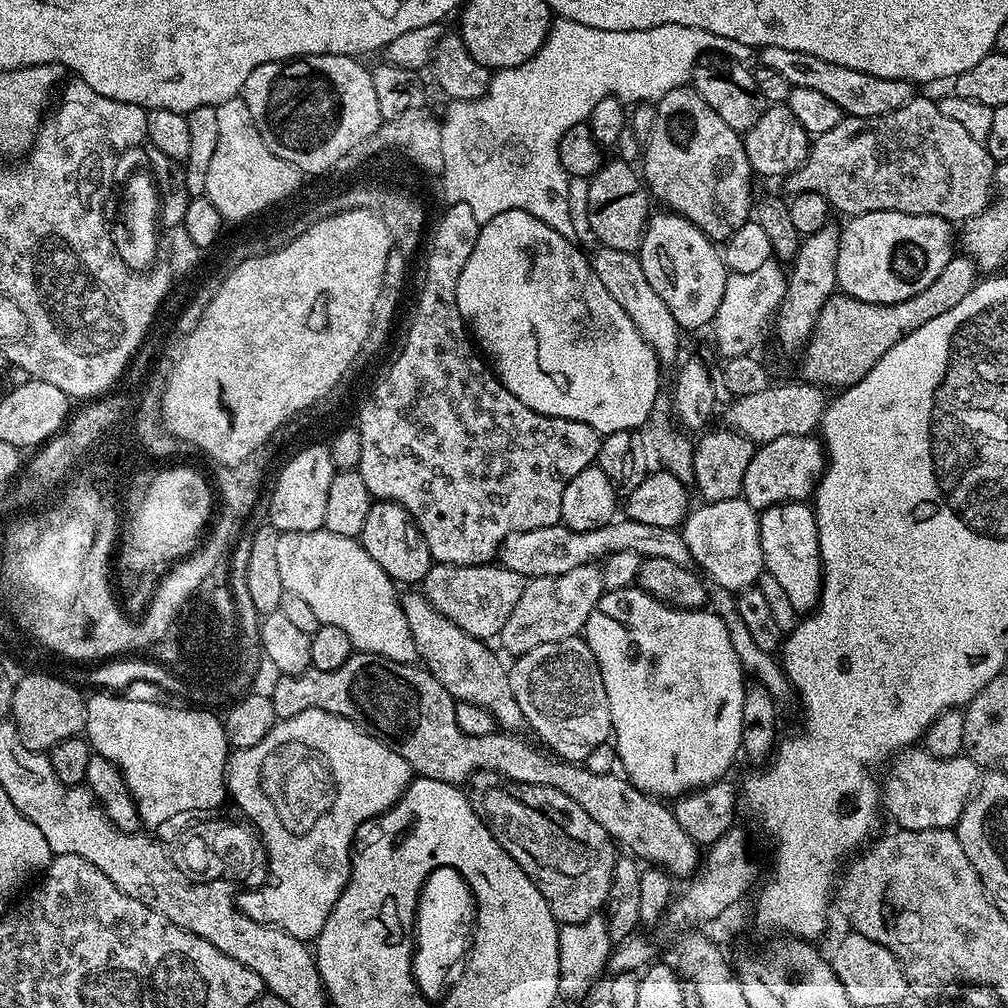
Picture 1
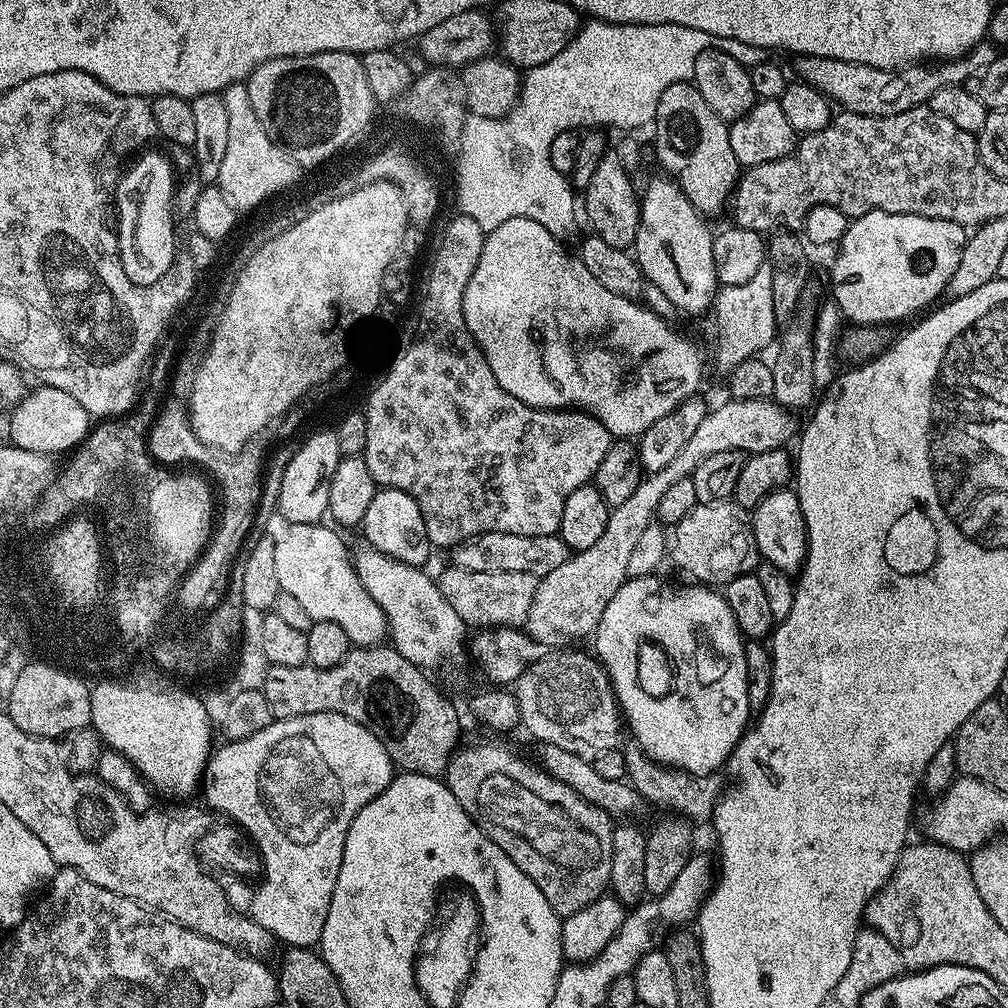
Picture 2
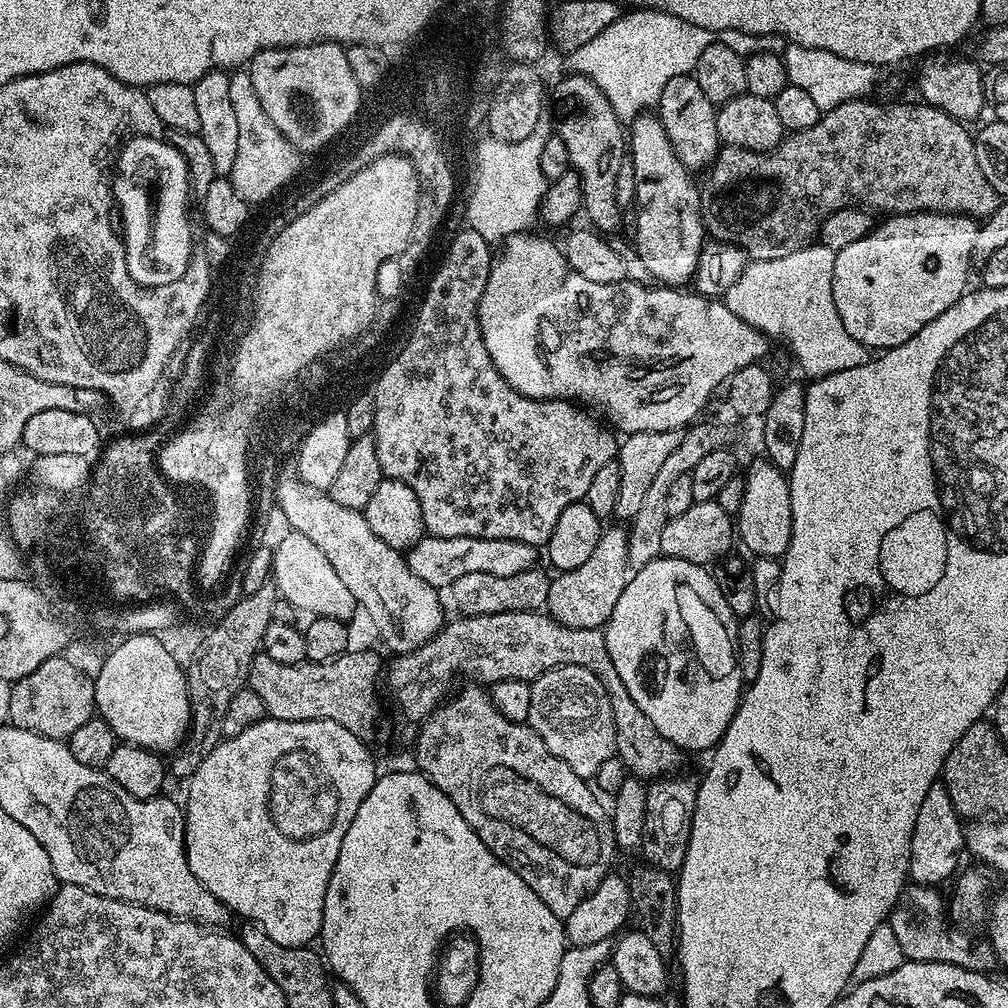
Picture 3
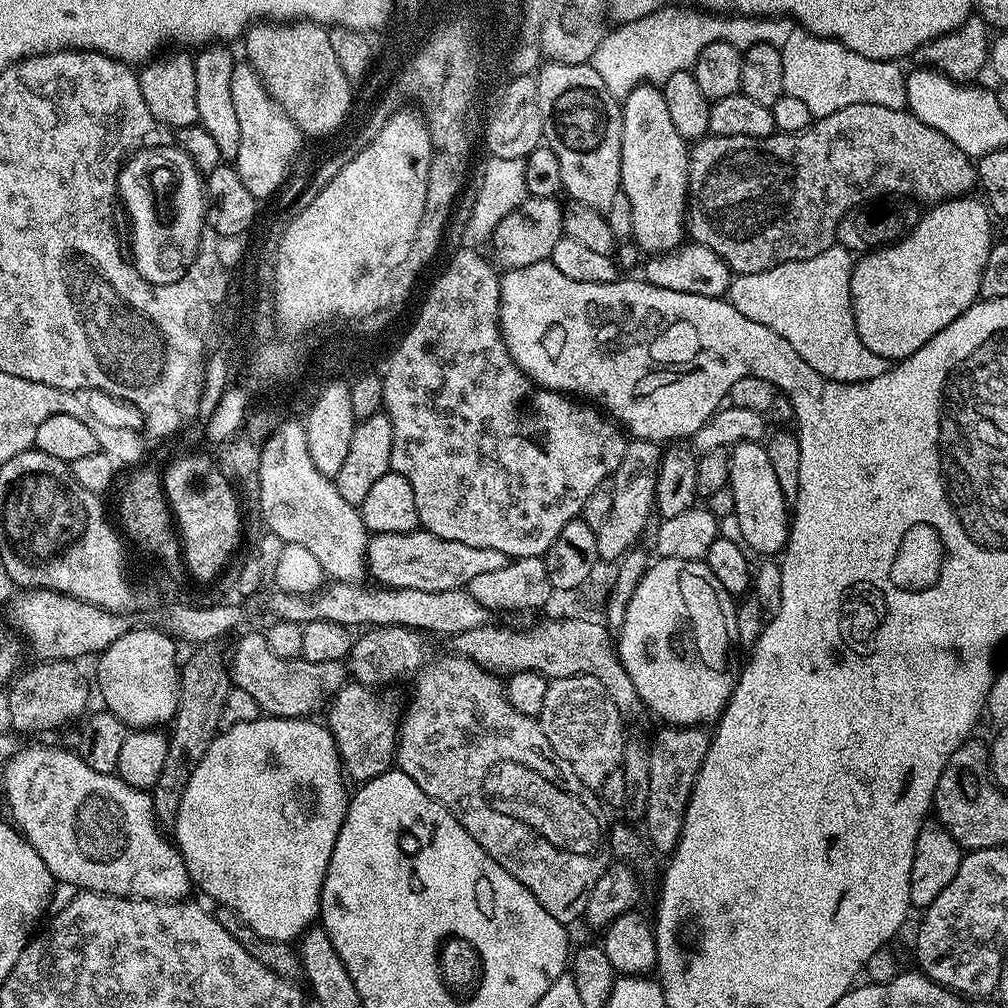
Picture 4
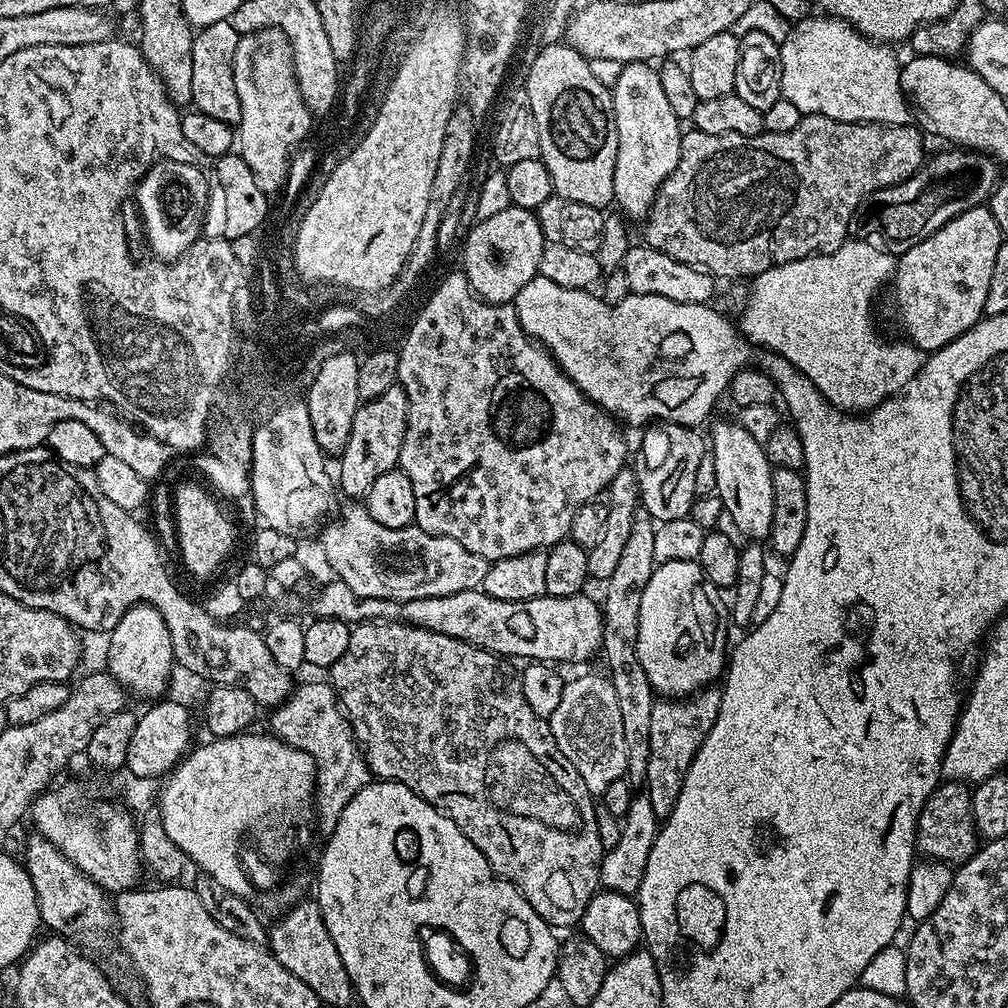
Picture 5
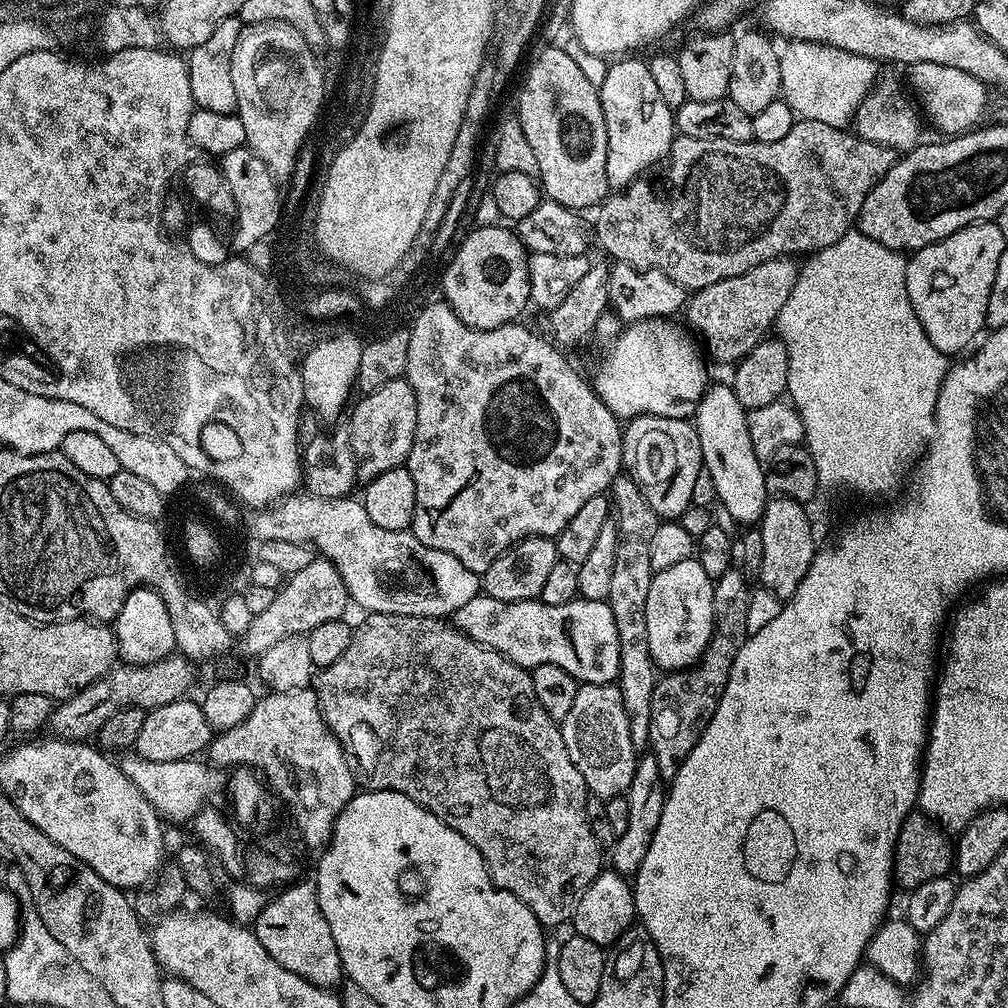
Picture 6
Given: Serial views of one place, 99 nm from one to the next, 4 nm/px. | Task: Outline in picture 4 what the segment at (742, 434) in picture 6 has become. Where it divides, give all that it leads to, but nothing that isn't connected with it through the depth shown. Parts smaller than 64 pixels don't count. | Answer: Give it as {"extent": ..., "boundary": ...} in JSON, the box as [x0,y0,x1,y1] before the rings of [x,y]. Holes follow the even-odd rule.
{"extent":[727,442,790,558],"boundary":[[[760,442],[734,444],[728,458],[730,472],[727,487],[732,492],[732,511],[734,521],[736,520],[737,526],[740,527],[738,536],[743,547],[753,553],[756,551],[760,558],[772,558],[783,553],[788,544],[790,510],[782,494],[782,488],[778,486],[774,466],[770,466],[767,447]]]}

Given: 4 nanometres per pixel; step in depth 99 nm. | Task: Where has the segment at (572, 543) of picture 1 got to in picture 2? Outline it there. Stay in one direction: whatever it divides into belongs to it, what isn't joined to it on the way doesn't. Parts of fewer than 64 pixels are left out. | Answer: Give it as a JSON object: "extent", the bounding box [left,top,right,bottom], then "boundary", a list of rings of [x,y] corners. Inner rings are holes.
{"extent":[451,532,570,578],"boundary":[[[487,532],[475,536],[451,549],[451,563],[466,570],[483,570],[486,574],[521,573],[534,574],[537,578],[550,574],[557,566],[562,566],[570,555],[566,542],[560,535],[531,536],[530,534],[506,534],[505,532]]]}

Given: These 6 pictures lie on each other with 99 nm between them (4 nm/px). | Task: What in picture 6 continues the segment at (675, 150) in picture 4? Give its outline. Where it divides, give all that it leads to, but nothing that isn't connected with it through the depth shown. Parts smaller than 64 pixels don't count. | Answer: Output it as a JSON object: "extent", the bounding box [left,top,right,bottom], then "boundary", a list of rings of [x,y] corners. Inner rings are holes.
{"extent":[598,58,674,190],"boundary":[[[620,58],[604,69],[604,79],[598,85],[602,114],[606,118],[606,178],[609,189],[619,190],[637,176],[647,173],[663,161],[672,148],[674,139],[674,112],[662,102],[658,85],[650,75],[647,63]]]}

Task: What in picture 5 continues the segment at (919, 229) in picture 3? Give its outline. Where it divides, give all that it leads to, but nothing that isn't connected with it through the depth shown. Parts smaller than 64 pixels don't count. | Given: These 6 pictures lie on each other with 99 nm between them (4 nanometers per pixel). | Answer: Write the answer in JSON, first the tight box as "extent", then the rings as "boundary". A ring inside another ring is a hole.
{"extent":[890,206,1001,354],"boundary":[[[981,206],[958,214],[930,238],[899,253],[890,289],[896,295],[896,312],[904,323],[905,337],[913,346],[925,354],[937,352],[981,320],[1001,243],[998,222],[988,207]]]}

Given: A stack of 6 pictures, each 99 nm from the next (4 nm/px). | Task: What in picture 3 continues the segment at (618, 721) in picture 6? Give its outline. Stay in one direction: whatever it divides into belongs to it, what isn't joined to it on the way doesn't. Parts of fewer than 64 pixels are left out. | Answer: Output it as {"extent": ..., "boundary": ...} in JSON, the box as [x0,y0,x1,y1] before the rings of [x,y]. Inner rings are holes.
{"extent":[528,664,616,777],"boundary":[[[563,664],[561,668],[542,673],[531,685],[528,727],[543,738],[552,753],[562,758],[574,774],[596,777],[598,766],[616,755],[614,714],[610,710],[610,698],[606,698],[606,690],[602,690],[602,682],[582,666]]]}

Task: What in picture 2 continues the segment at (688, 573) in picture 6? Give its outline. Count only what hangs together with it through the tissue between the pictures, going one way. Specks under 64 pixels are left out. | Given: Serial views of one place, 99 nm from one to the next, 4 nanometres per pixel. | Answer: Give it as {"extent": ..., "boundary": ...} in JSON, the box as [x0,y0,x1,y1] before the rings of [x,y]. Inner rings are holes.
{"extent":[594,574,750,776],"boundary":[[[653,574],[625,580],[618,590],[618,594],[614,594],[614,598],[610,598],[606,610],[602,610],[602,618],[594,633],[594,641],[596,640],[594,656],[608,674],[612,690],[616,693],[617,705],[626,721],[627,731],[628,728],[632,731],[631,739],[640,745],[644,755],[652,757],[668,768],[680,768],[682,771],[695,776],[707,776],[710,772],[720,772],[728,763],[729,754],[734,750],[734,746],[740,741],[750,724],[750,709],[747,702],[746,654],[744,653],[746,640],[736,624],[730,606],[726,606],[723,595],[719,591],[699,582],[667,584],[666,581],[659,580],[660,578],[659,575]]]}

